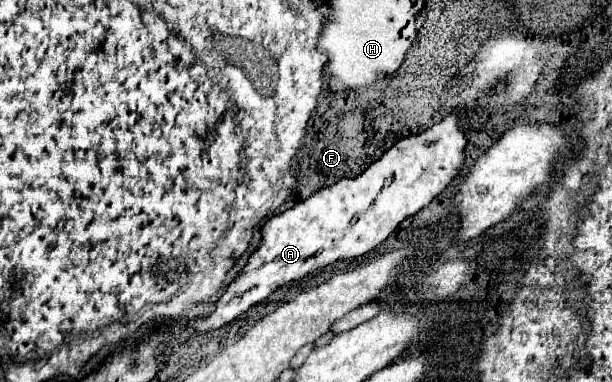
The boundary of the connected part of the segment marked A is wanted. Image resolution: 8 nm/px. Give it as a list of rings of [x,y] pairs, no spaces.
[[[449,115],[441,123],[427,129],[425,133],[411,135],[411,137],[397,141],[395,147],[391,147],[387,153],[383,153],[383,157],[379,161],[375,161],[359,177],[341,179],[335,185],[317,191],[307,201],[301,201],[295,207],[291,207],[279,215],[273,215],[261,229],[261,235],[263,235],[261,247],[249,257],[249,263],[243,267],[239,277],[229,285],[229,289],[217,301],[211,317],[207,317],[205,321],[191,321],[189,325],[197,331],[211,331],[221,325],[227,325],[229,321],[233,321],[235,317],[245,313],[249,307],[253,307],[255,303],[269,297],[281,285],[285,285],[293,279],[301,279],[301,277],[313,273],[315,269],[325,267],[337,259],[359,257],[359,255],[365,255],[367,251],[375,249],[381,241],[385,241],[395,231],[395,227],[405,217],[415,215],[419,209],[429,205],[453,181],[453,177],[461,171],[461,167],[465,163],[465,145],[467,145],[467,137],[461,129],[461,117]]]

